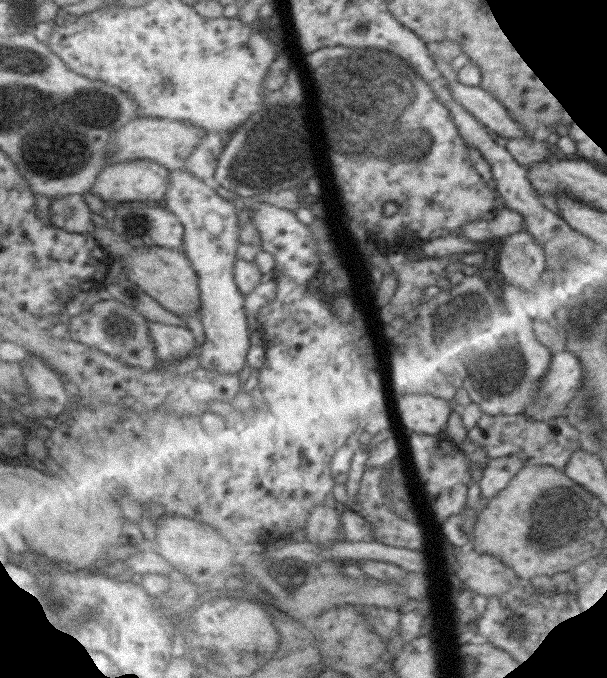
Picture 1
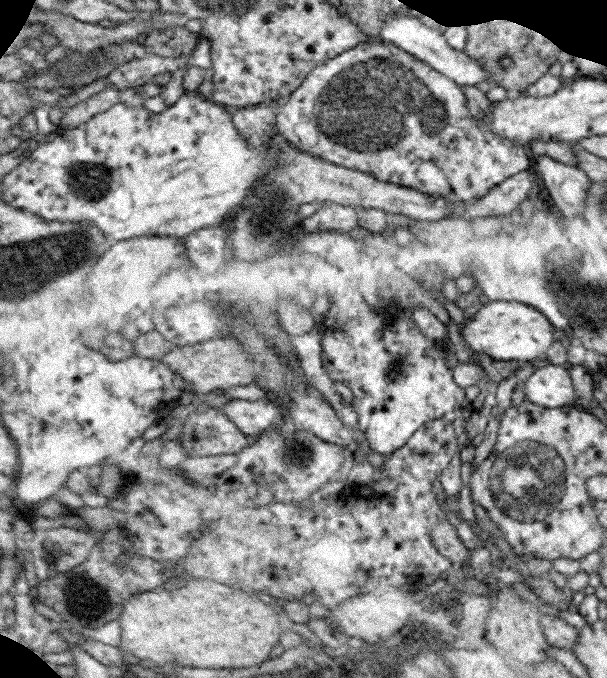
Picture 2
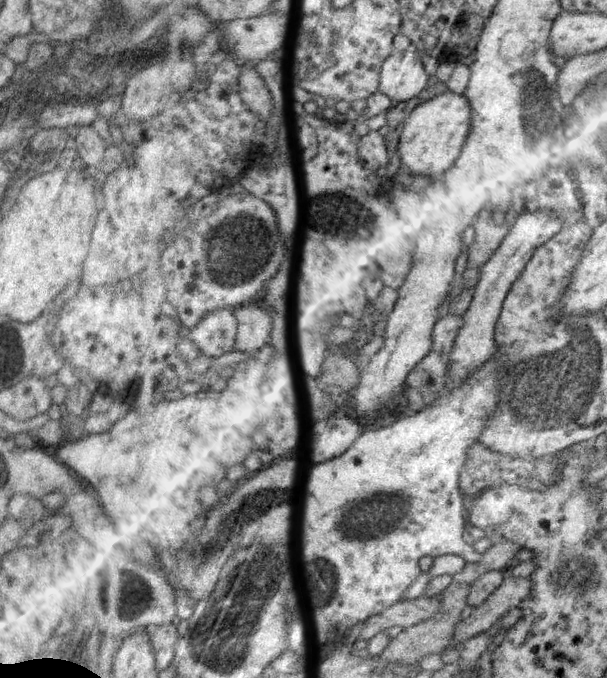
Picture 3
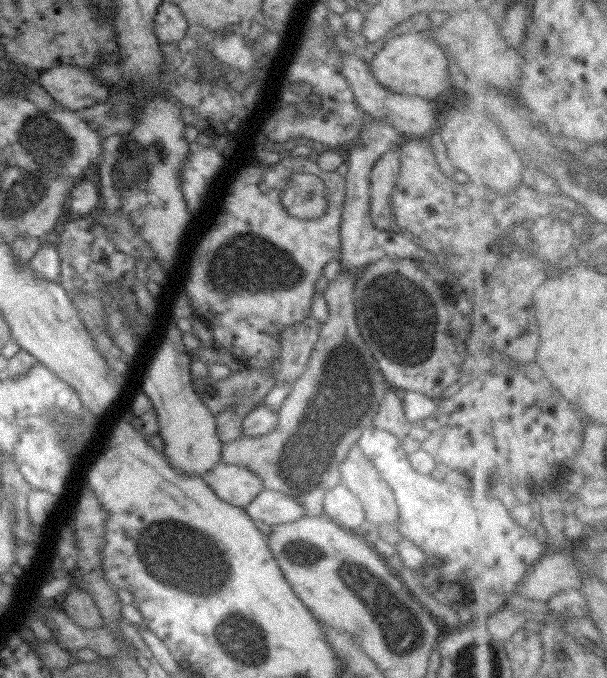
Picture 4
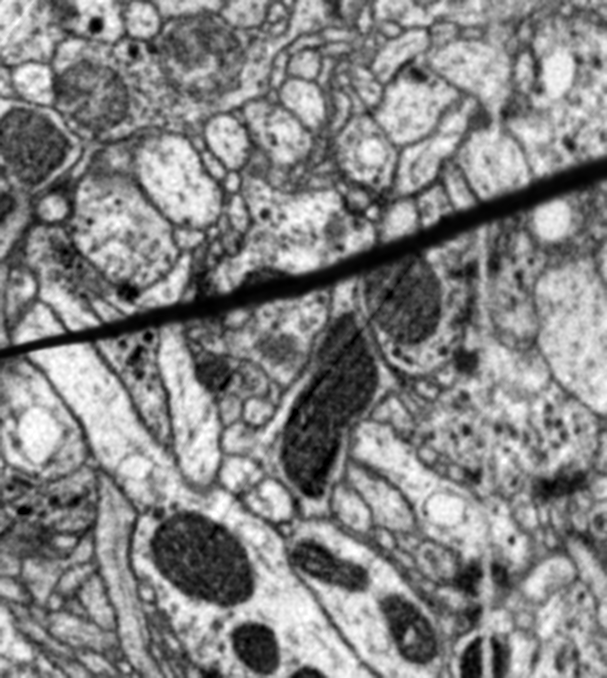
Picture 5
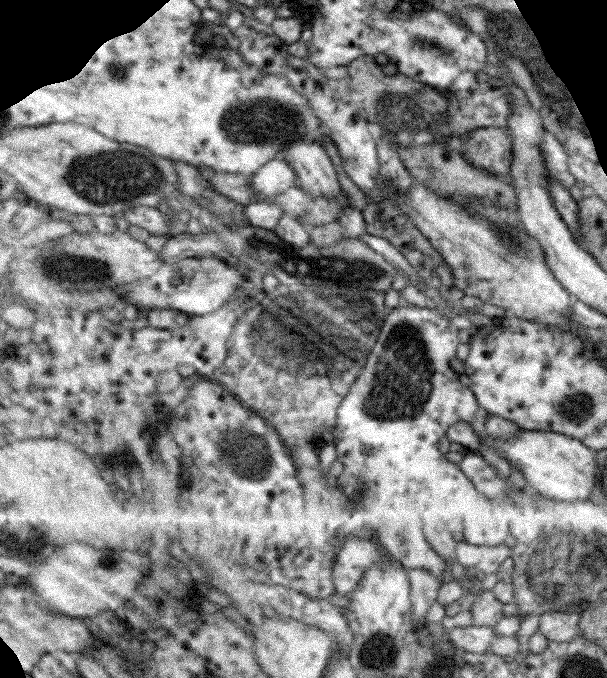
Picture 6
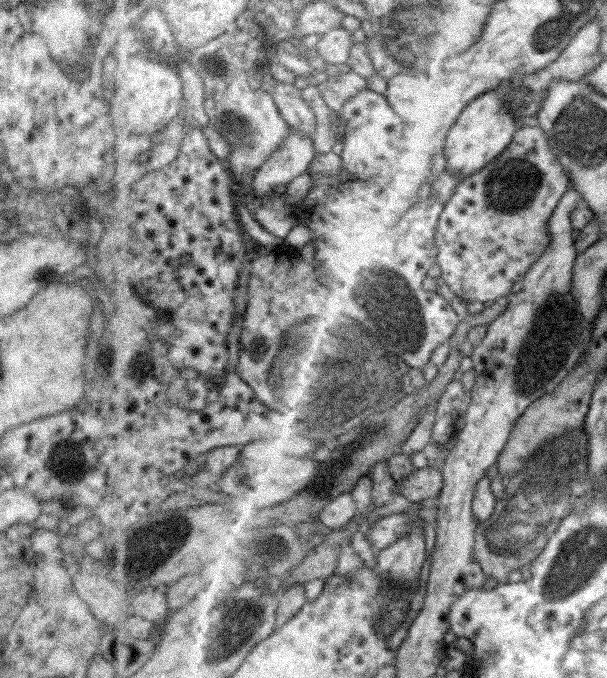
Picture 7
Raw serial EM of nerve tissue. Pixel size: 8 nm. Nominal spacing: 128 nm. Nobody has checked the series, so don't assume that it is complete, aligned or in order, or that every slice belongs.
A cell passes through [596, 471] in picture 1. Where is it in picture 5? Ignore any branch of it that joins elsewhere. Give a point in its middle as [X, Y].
[143, 21]

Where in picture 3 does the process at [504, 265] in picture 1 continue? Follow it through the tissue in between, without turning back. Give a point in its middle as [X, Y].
[595, 208]

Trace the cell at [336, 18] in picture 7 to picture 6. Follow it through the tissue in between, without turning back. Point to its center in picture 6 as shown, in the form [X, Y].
[477, 639]

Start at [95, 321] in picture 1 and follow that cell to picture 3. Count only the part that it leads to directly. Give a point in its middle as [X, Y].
[214, 336]

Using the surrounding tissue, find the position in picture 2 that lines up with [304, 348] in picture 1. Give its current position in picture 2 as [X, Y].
[383, 383]

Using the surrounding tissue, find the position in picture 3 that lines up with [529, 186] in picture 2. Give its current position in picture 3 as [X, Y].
[567, 206]

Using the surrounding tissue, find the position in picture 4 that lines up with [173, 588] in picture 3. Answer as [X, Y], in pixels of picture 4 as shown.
[424, 657]

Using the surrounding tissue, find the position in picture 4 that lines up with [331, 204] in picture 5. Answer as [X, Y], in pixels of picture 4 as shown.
[300, 168]

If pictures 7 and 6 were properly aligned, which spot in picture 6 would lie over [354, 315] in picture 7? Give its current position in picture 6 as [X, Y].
[376, 373]

